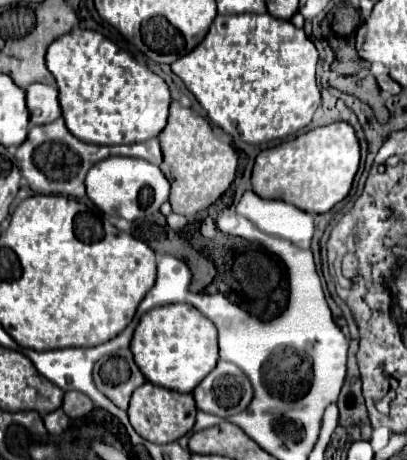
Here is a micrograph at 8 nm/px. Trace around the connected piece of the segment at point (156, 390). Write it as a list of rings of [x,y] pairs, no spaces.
[[[144,383],[142,387],[138,387],[132,393],[132,401],[128,407],[128,415],[130,415],[130,423],[136,429],[136,433],[140,437],[144,437],[150,443],[172,443],[178,441],[182,435],[186,435],[192,427],[194,427],[194,419],[196,419],[196,403],[192,399],[192,395],[182,395],[152,383]]]

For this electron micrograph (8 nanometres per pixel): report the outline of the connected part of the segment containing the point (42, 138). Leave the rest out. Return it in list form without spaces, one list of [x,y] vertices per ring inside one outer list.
[[[58,117],[54,123],[48,125],[34,125],[28,131],[28,139],[18,147],[16,159],[20,165],[20,171],[24,179],[28,181],[30,189],[34,193],[42,195],[64,195],[64,197],[74,197],[74,199],[84,199],[84,177],[88,169],[98,163],[104,157],[110,155],[136,155],[142,159],[148,159],[150,163],[160,165],[162,163],[162,151],[158,139],[148,139],[144,143],[134,143],[134,145],[120,145],[120,147],[102,147],[102,145],[90,145],[80,139],[76,139],[64,125],[64,119]]]

